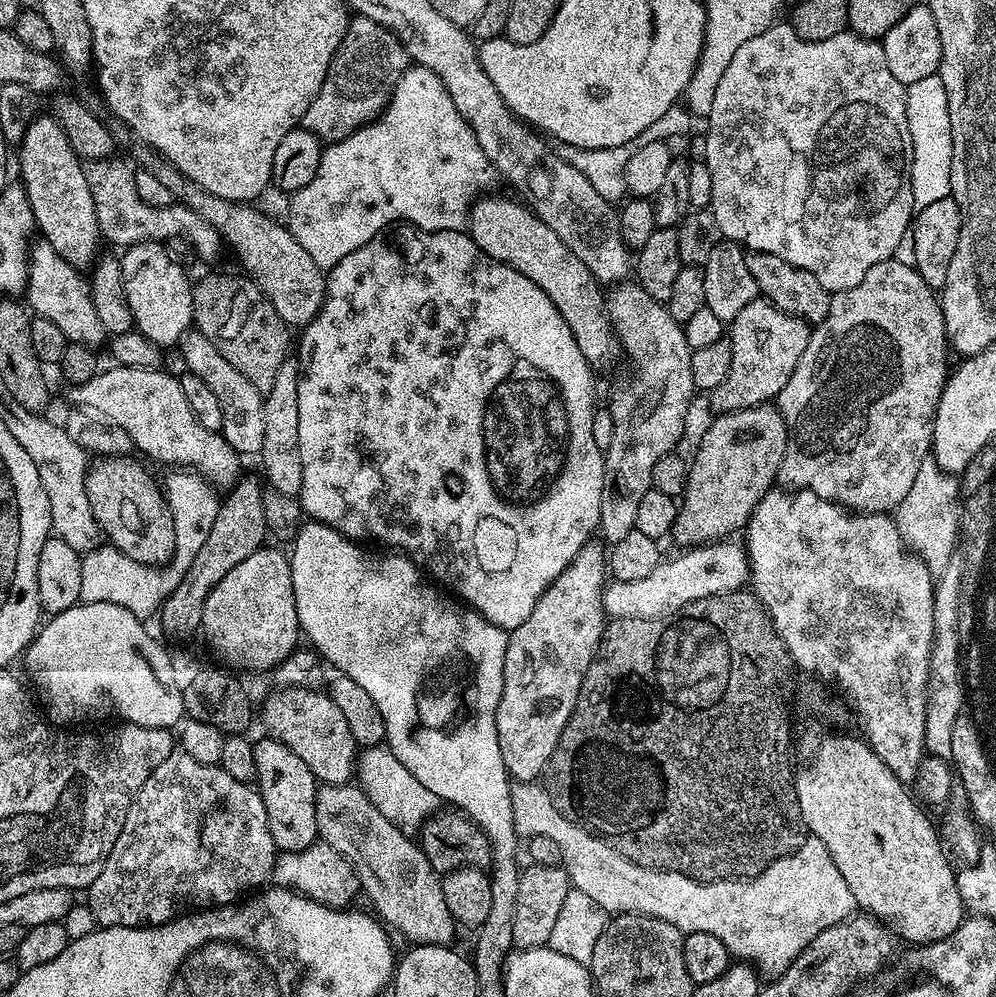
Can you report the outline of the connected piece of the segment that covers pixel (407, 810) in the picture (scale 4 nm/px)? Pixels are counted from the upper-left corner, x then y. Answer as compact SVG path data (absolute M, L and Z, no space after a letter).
M387 746L364 748L356 761L355 775L370 802L374 802L374 806L378 806L378 810L382 810L382 814L394 822L394 826L409 834L415 833L441 807L442 801L430 794L430 790L426 790L426 786L422 786L422 782L418 782L418 778L414 778L414 774L410 774L410 770L406 770L398 758L394 758Z

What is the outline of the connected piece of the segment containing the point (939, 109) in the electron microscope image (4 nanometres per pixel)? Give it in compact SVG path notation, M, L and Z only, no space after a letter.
M939 74L907 85L906 126L910 126L912 143L910 190L917 194L951 193L950 166L954 158L954 142L950 134L950 105L946 103L946 86L942 86Z

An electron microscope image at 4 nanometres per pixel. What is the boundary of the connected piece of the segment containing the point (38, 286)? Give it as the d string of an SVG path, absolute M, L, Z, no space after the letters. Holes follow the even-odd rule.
M46 242L31 245L28 261L28 286L26 304L36 316L46 318L67 334L74 344L87 344L89 348L99 349L99 344L109 339L106 326L102 326L97 311L94 310L94 298L87 279L82 277L81 269L70 266L54 246ZM40 243L40 244L39 244Z

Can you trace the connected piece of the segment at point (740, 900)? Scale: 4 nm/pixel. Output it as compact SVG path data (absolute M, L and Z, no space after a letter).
M536 782L512 784L514 826L520 838L545 836L558 842L571 887L586 894L606 914L662 918L685 934L714 934L733 957L751 962L764 978L781 976L834 923L832 896L847 901L850 886L834 866L830 850L819 838L808 838L790 856L780 857L752 879L695 880L686 874L643 868L630 862L612 843L566 818L554 806L547 787Z

